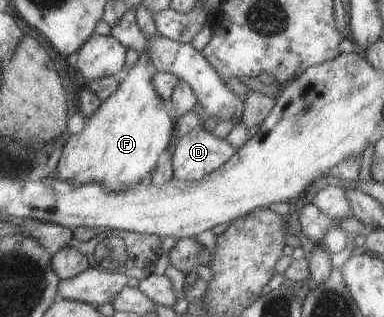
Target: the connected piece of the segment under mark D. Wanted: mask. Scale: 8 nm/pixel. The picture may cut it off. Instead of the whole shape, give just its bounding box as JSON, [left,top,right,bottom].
[172,128,236,181]

